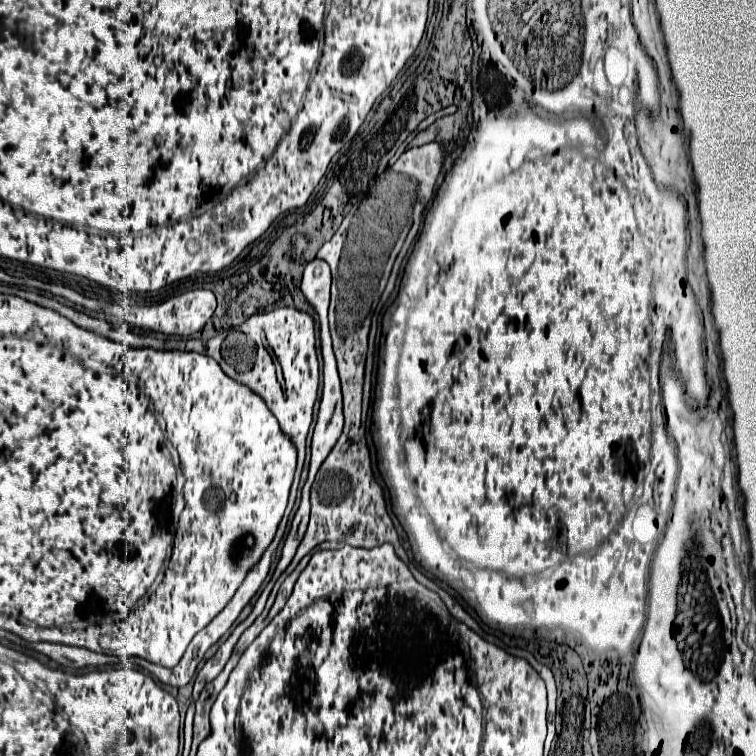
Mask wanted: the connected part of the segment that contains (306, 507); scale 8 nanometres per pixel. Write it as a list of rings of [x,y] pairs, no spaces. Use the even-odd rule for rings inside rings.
[[[304,497],[304,503],[296,511],[294,521],[292,521],[292,529],[290,529],[290,533],[286,537],[286,543],[284,543],[284,549],[282,549],[282,557],[280,557],[278,567],[276,567],[276,575],[282,573],[290,565],[290,561],[292,561],[292,557],[294,557],[294,553],[296,553],[296,549],[298,549],[304,533],[306,533],[308,517],[310,517],[310,503],[308,503],[308,497]]]

